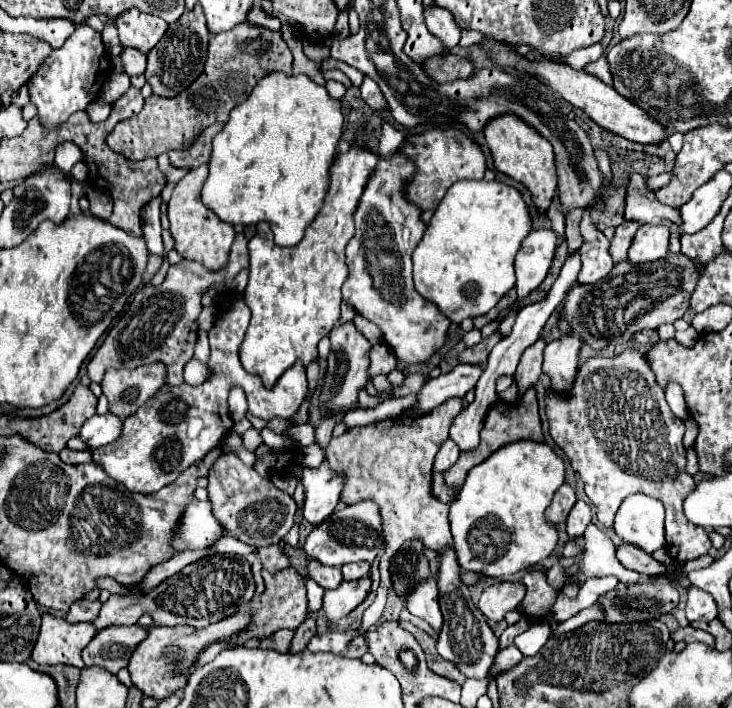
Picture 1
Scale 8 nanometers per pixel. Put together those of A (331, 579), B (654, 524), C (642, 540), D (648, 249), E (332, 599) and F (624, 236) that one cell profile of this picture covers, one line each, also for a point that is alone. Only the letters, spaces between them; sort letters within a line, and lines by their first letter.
A
B C
D
E
F

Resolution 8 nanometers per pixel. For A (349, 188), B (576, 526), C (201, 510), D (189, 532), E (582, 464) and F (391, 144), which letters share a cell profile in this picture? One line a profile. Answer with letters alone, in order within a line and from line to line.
A
B
C D
E
F

